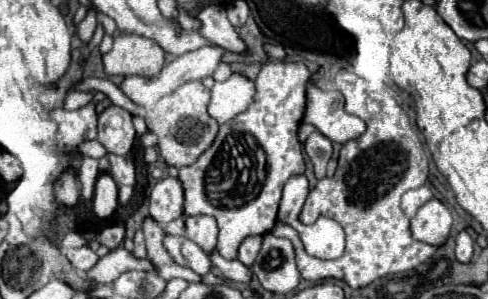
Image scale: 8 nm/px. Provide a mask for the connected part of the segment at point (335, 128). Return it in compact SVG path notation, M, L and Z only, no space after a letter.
M307 84L307 108L303 122L313 124L331 142L345 144L365 132L365 122L343 110L339 92L323 92Z

